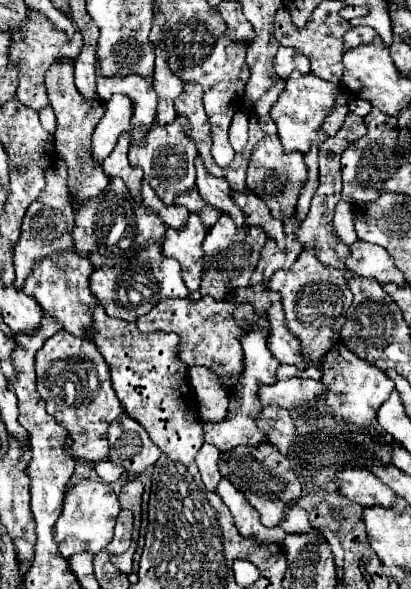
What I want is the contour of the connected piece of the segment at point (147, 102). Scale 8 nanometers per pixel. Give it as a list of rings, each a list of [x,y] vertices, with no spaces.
[[[97,74],[97,94],[105,102],[111,98],[111,94],[127,94],[135,104],[133,128],[149,128],[155,120],[157,94],[153,88],[153,78],[139,78],[131,74],[103,78],[103,74]]]

